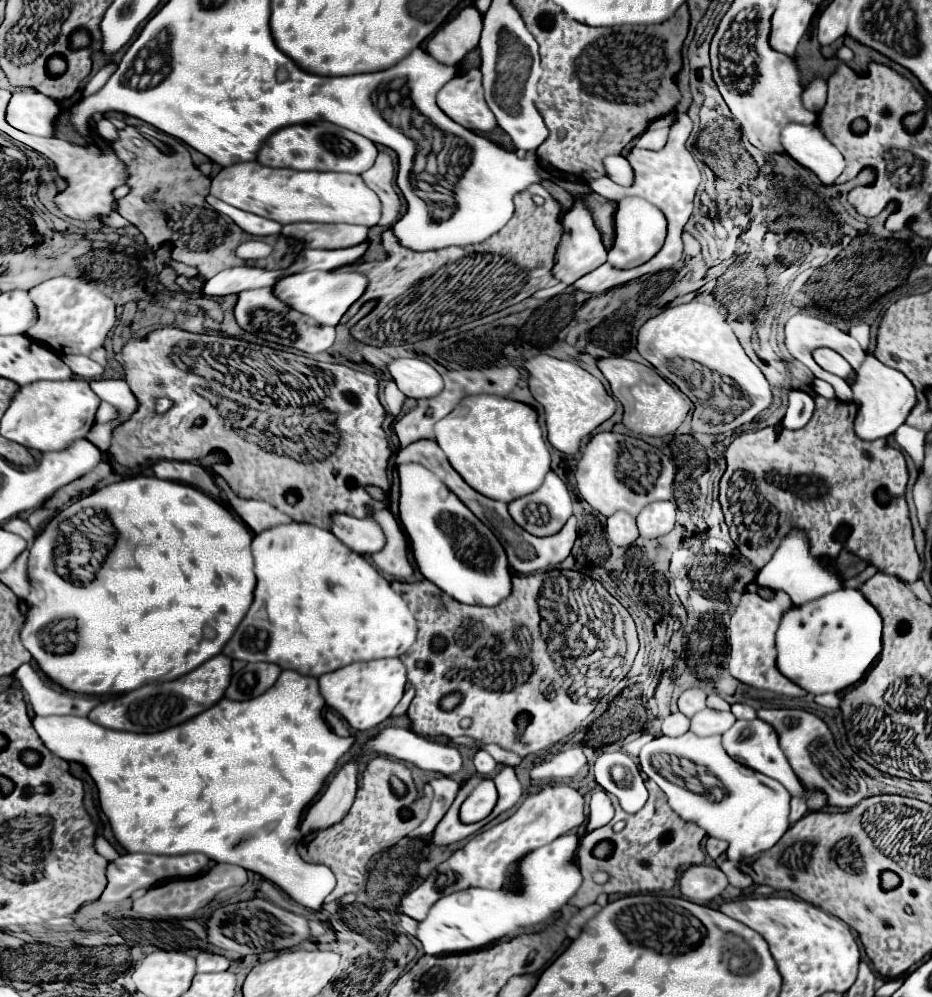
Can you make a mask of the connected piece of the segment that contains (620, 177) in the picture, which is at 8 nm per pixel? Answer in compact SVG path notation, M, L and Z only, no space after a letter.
M607 156L603 166L605 166L605 176L615 184L619 186L633 184L633 170L629 168L629 162L623 156Z

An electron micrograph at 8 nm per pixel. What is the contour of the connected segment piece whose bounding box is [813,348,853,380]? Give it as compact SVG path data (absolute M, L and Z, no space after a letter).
M817 348L817 350L813 352L813 358L815 358L815 362L817 362L823 370L827 370L827 372L831 372L831 374L837 374L837 376L841 376L841 378L845 378L845 380L853 376L851 364L849 364L843 356L837 356L833 350Z

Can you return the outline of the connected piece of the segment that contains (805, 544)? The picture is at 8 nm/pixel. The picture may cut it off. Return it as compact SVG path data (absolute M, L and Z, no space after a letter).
M791 528L783 536L783 540L781 540L777 552L773 554L773 558L759 570L757 584L767 586L771 590L783 590L785 594L789 594L789 598L793 600L795 606L801 606L801 604L811 602L819 596L825 596L833 590L841 590L843 588L843 578L831 562L825 562L819 556L811 554L811 544L809 544L809 538L807 538L805 530Z

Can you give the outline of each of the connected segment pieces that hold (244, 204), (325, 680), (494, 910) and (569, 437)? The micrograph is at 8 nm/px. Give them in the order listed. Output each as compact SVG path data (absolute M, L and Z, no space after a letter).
M247 162L223 168L211 182L211 194L239 210L275 220L279 224L347 222L375 226L381 218L381 202L359 174L297 172Z
M399 658L349 664L349 668L339 668L337 672L329 672L319 678L321 694L327 706L331 706L355 730L371 730L383 720L387 720L393 708L403 698L405 682L407 682L407 672L405 664Z
M569 832L521 858L517 864L517 878L521 888L517 892L507 888L467 888L437 900L437 904L433 904L433 908L429 910L427 918L419 922L415 934L417 940L423 944L425 954L445 956L481 950L501 938L529 932L535 926L547 922L569 902L569 898L581 886L581 872L573 864L575 850L577 834Z
M539 354L525 362L529 372L529 390L533 398L543 404L547 438L563 454L577 454L579 442L591 434L601 422L613 416L615 400L605 392L603 384L583 370L575 362L557 360L545 354Z

